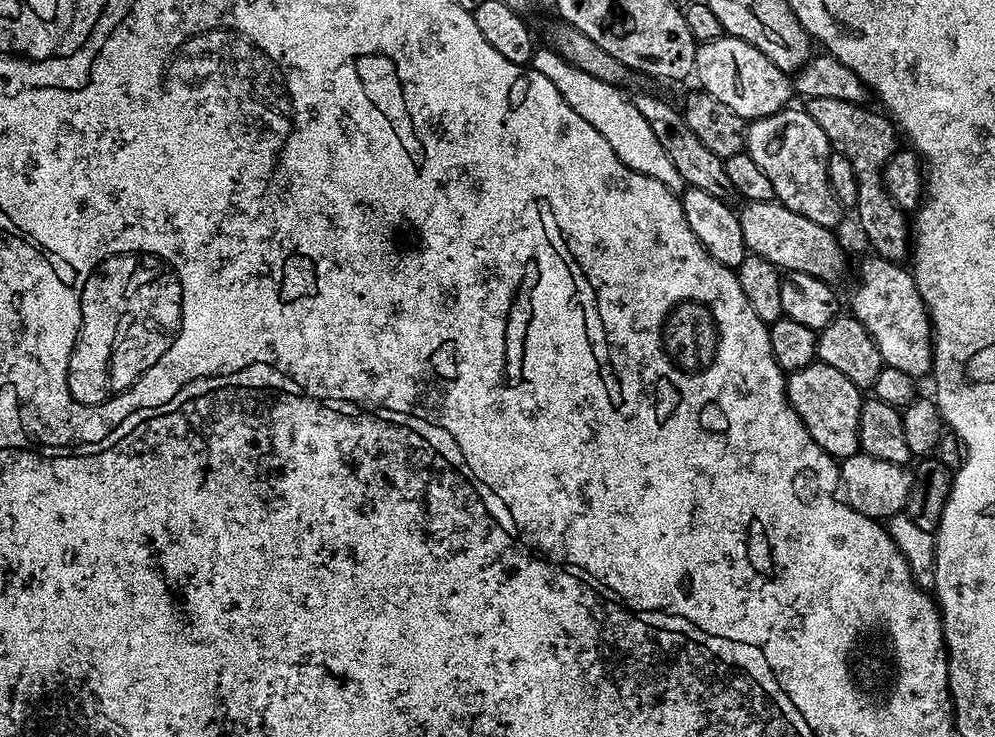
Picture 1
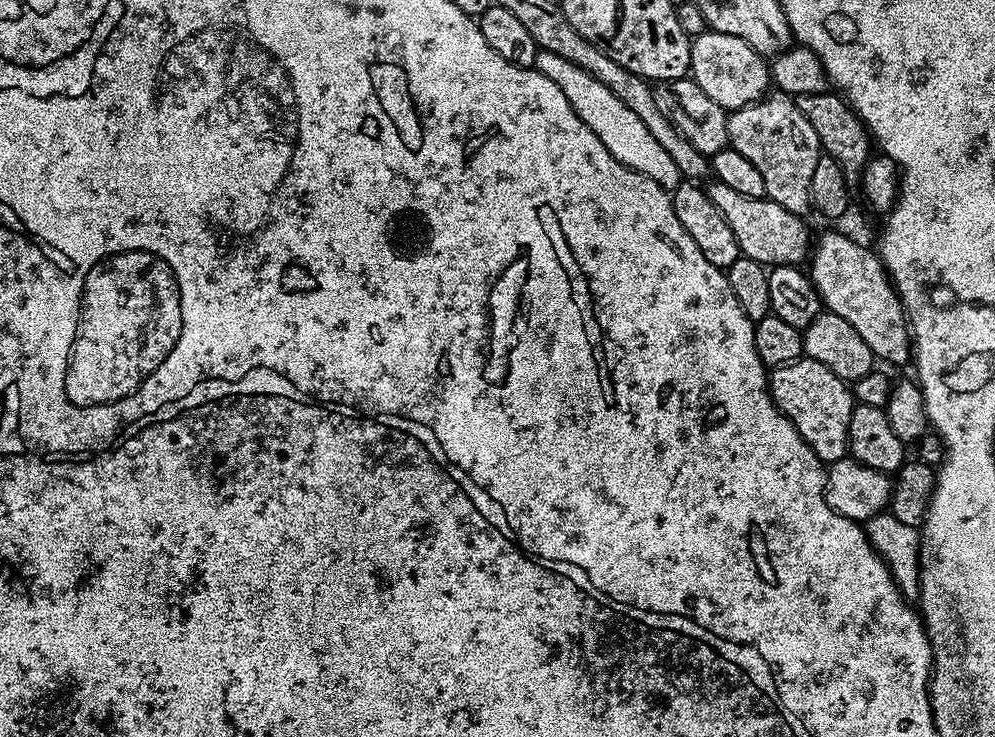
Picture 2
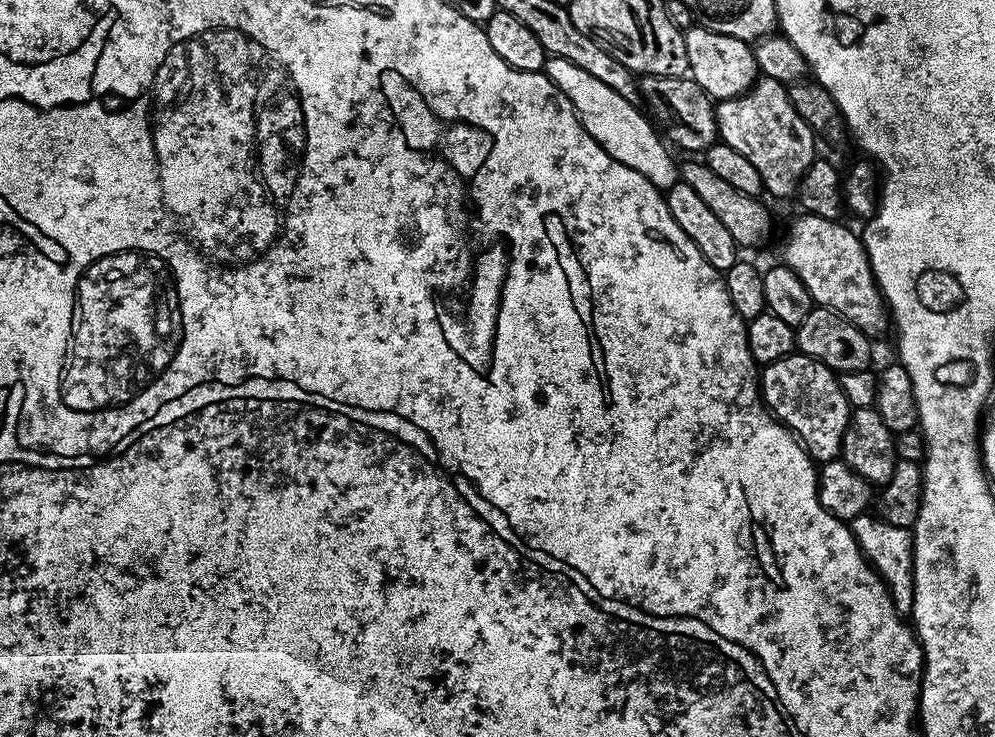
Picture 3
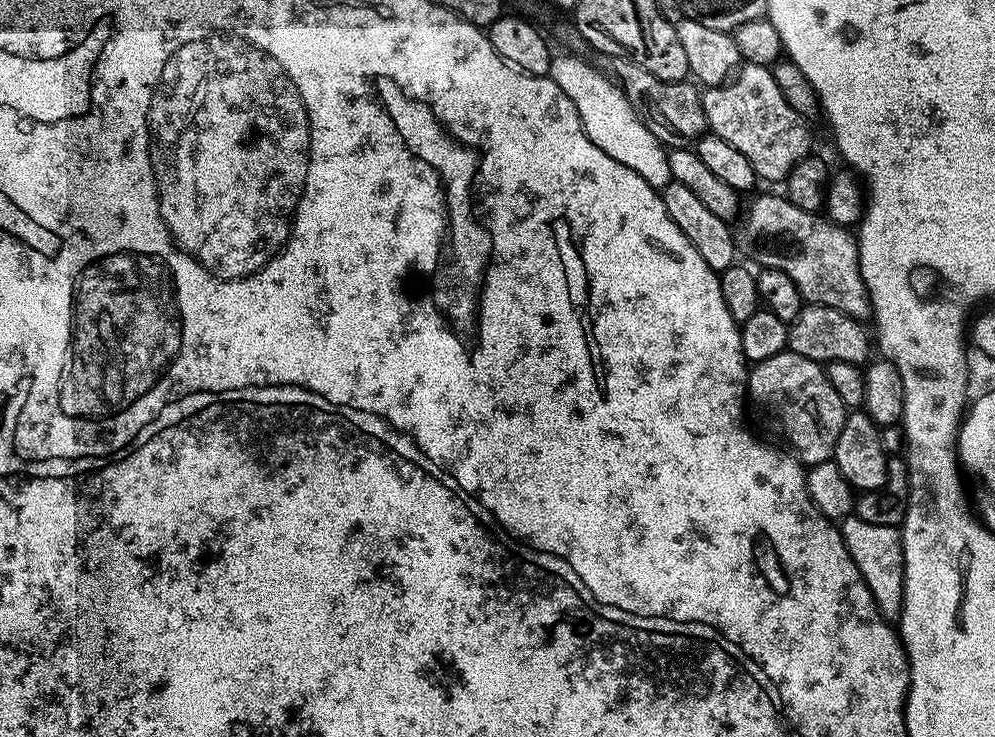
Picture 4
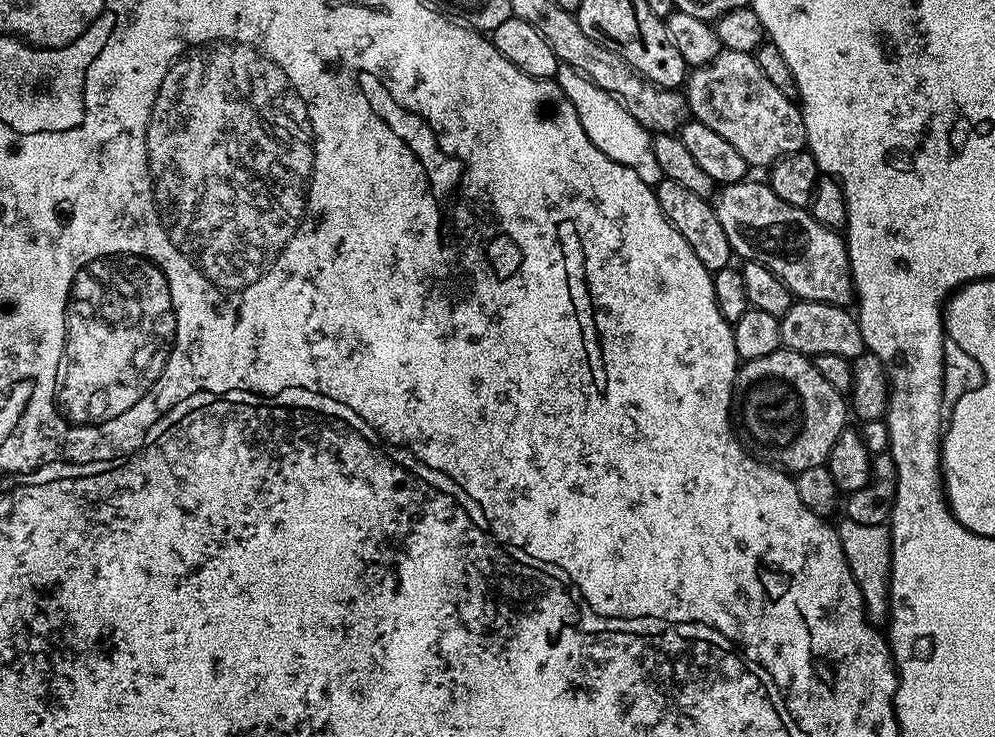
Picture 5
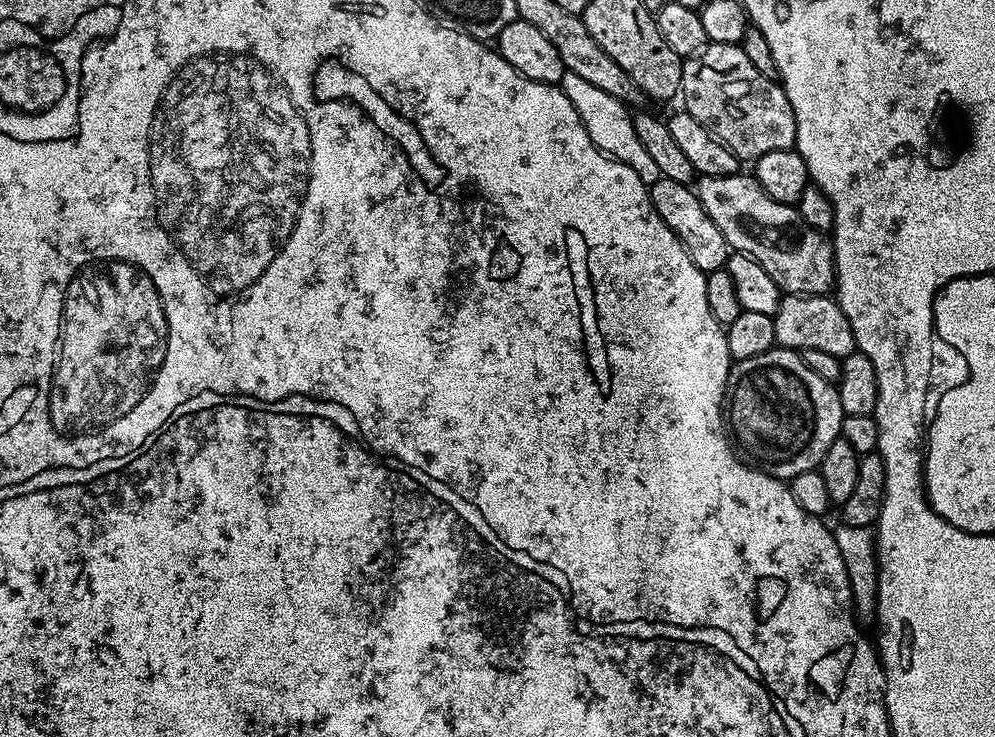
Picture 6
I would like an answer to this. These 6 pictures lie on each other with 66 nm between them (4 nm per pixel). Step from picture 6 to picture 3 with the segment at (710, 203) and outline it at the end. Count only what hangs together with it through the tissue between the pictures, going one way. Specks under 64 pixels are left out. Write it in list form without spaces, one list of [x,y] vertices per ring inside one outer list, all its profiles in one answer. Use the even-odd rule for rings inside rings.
[[[800,214],[784,236],[783,267],[793,268],[802,278],[802,286],[810,290],[813,305],[829,308],[842,318],[854,322],[870,338],[877,338],[890,328],[890,313],[872,277],[872,267],[863,239],[856,236],[840,220],[827,220]]]

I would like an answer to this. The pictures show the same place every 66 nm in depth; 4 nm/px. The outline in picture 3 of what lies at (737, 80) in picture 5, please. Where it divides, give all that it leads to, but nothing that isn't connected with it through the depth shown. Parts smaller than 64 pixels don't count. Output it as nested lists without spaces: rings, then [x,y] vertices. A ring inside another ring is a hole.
[[[757,79],[743,96],[719,101],[716,104],[716,130],[723,143],[734,146],[734,150],[762,174],[767,195],[795,197],[801,178],[818,156],[817,137],[812,128],[798,118],[798,110],[794,110],[790,102],[787,87],[776,80]]]

